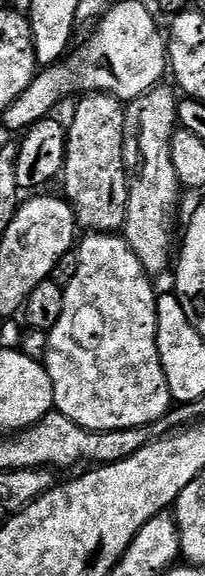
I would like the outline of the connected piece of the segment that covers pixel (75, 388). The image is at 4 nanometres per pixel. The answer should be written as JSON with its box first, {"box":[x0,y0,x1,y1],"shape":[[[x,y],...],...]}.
{"box":[44,233,172,431],"shape":[[[113,233],[85,234],[86,238],[79,240],[76,245],[76,264],[74,274],[64,285],[64,301],[60,311],[60,319],[56,319],[56,327],[48,331],[50,337],[46,341],[46,357],[44,364],[48,375],[52,379],[52,391],[54,392],[53,408],[62,413],[68,419],[72,419],[80,427],[92,431],[116,431],[117,429],[135,429],[141,425],[150,425],[154,421],[160,421],[172,408],[172,398],[168,391],[168,383],[164,375],[164,367],[160,363],[158,344],[156,343],[156,307],[158,297],[154,293],[154,285],[151,274],[146,272],[145,267],[136,259],[132,247],[128,244],[125,236]]]}

